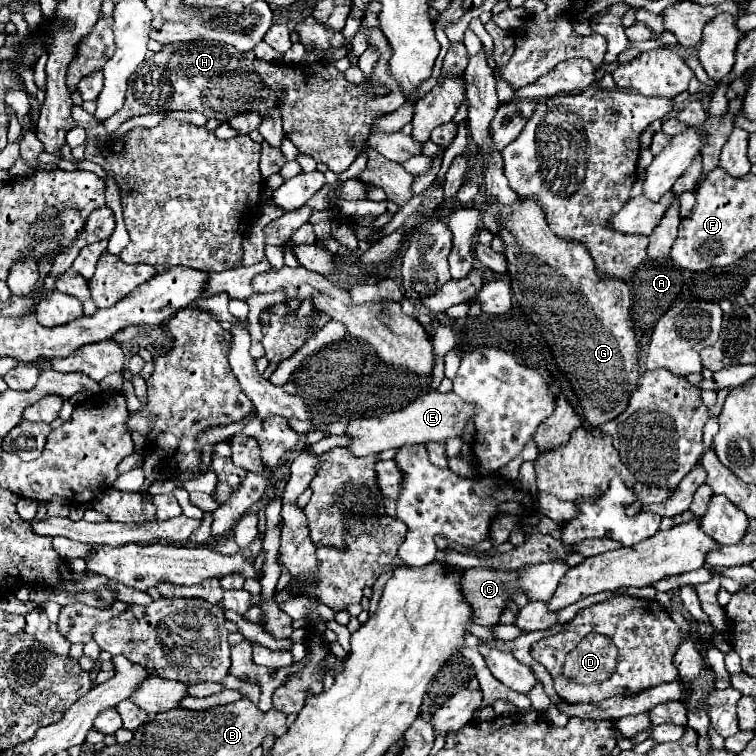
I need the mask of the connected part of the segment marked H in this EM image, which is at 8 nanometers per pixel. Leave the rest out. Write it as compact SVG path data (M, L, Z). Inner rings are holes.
M178 41L178 43L164 45L162 51L158 51L158 53L156 53L154 57L150 57L150 59L144 59L144 63L140 63L140 67L138 67L138 69L130 75L130 79L128 79L128 91L126 91L124 107L122 107L120 111L116 111L112 117L108 117L106 121L108 121L108 127L112 127L112 131L114 131L114 129L116 129L120 123L124 123L126 119L130 119L130 117L134 117L134 115L148 115L148 111L152 111L152 113L166 113L166 111L198 111L198 113L202 113L206 119L230 121L232 117L236 117L236 115L240 115L240 113L248 113L248 111L258 111L260 117L266 117L268 111L278 109L280 115L282 115L282 123L284 123L284 135L298 147L298 151L304 153L304 155L314 157L318 163L330 165L334 173L342 173L342 171L346 171L346 169L350 167L350 163L358 157L360 149L366 145L366 139L368 139L368 131L370 131L372 121L374 121L376 117L380 117L380 115L384 115L384 113L388 113L388 111L396 111L398 107L404 105L404 95L400 95L400 91L396 91L396 83L392 83L392 79L388 79L388 75L384 75L384 61L380 61L380 59L378 59L376 65L374 65L374 83L376 83L376 81L378 81L378 85L382 83L382 85L388 89L386 95L372 95L372 93L368 91L368 87L370 87L370 81L368 81L368 79L366 79L364 83L358 83L358 85L356 85L356 83L350 83L350 81L344 77L344 73L338 71L338 69L334 67L334 61L322 61L322 63L318 61L318 63L314 63L312 67L310 67L310 65L302 65L302 63L298 63L298 65L274 63L274 65L272 65L272 63L268 63L268 61L264 61L264 59L258 59L258 57L254 55L254 51L240 53L240 51L236 51L232 45L224 45L224 43L216 43L216 41Z

